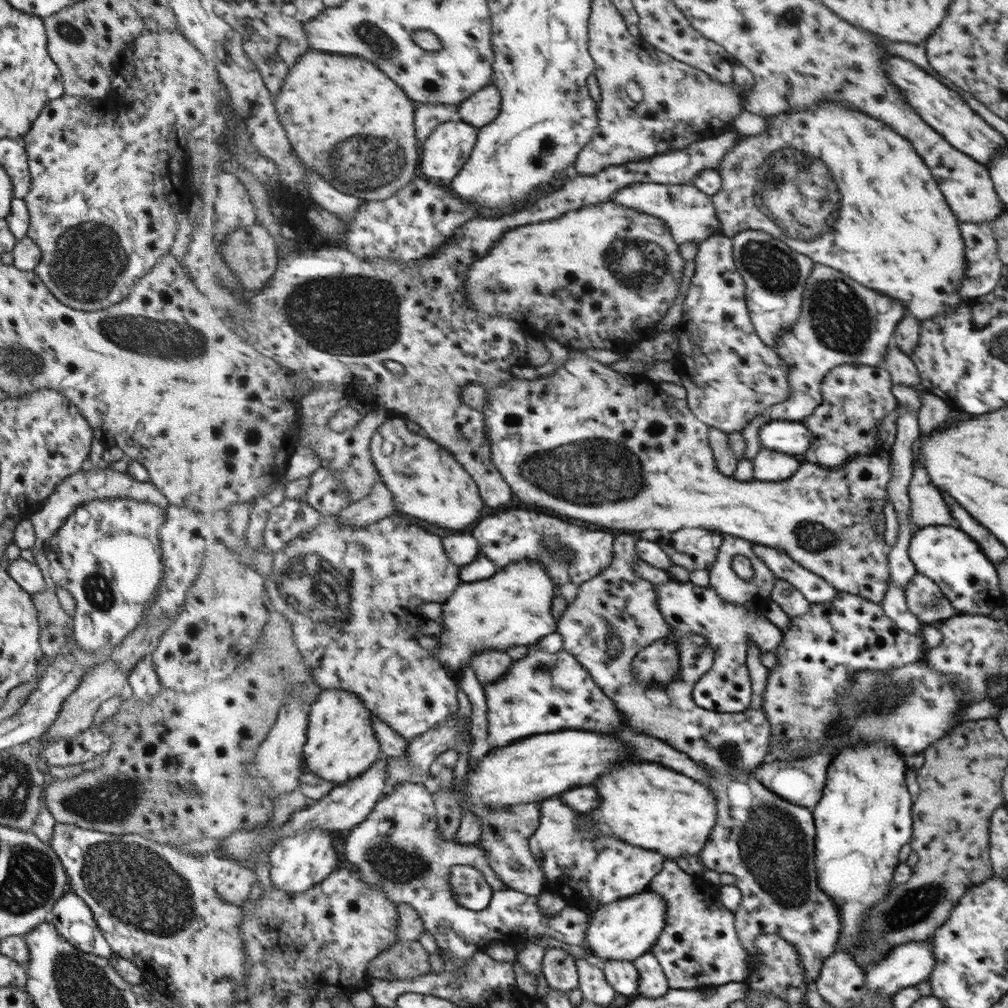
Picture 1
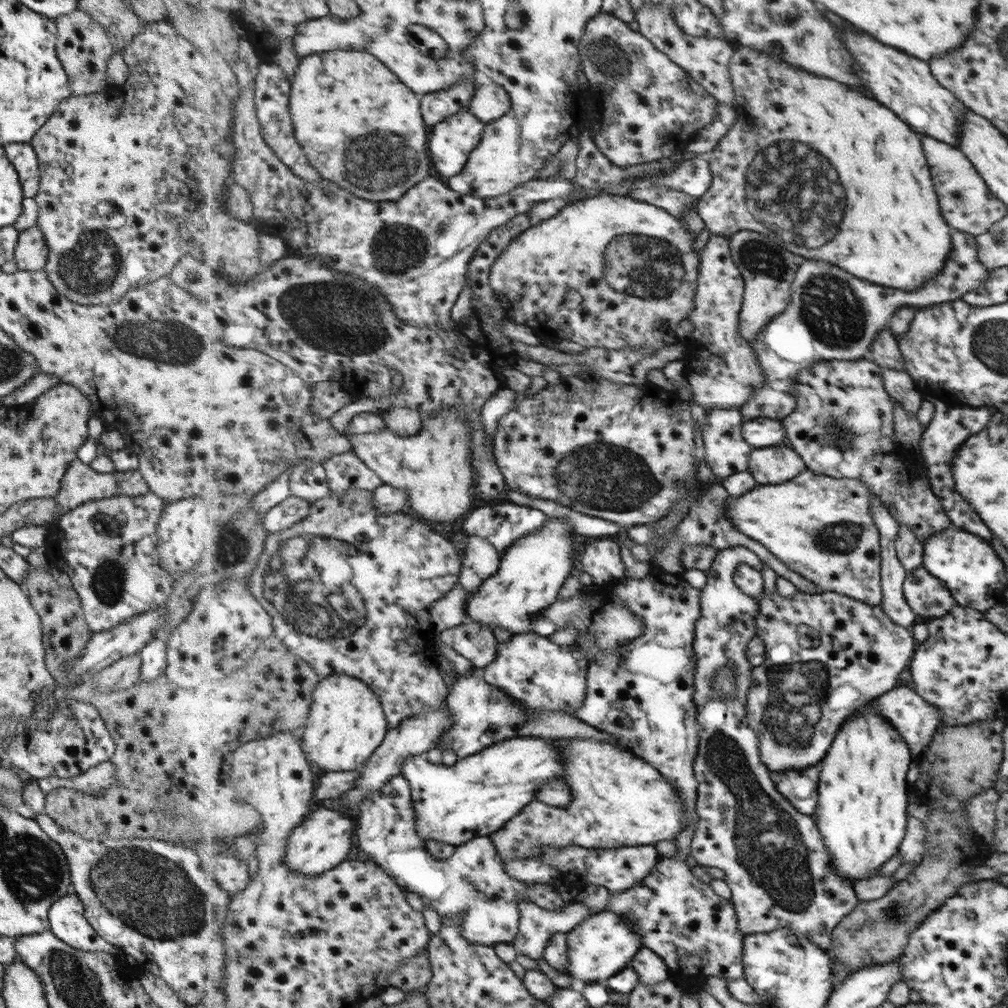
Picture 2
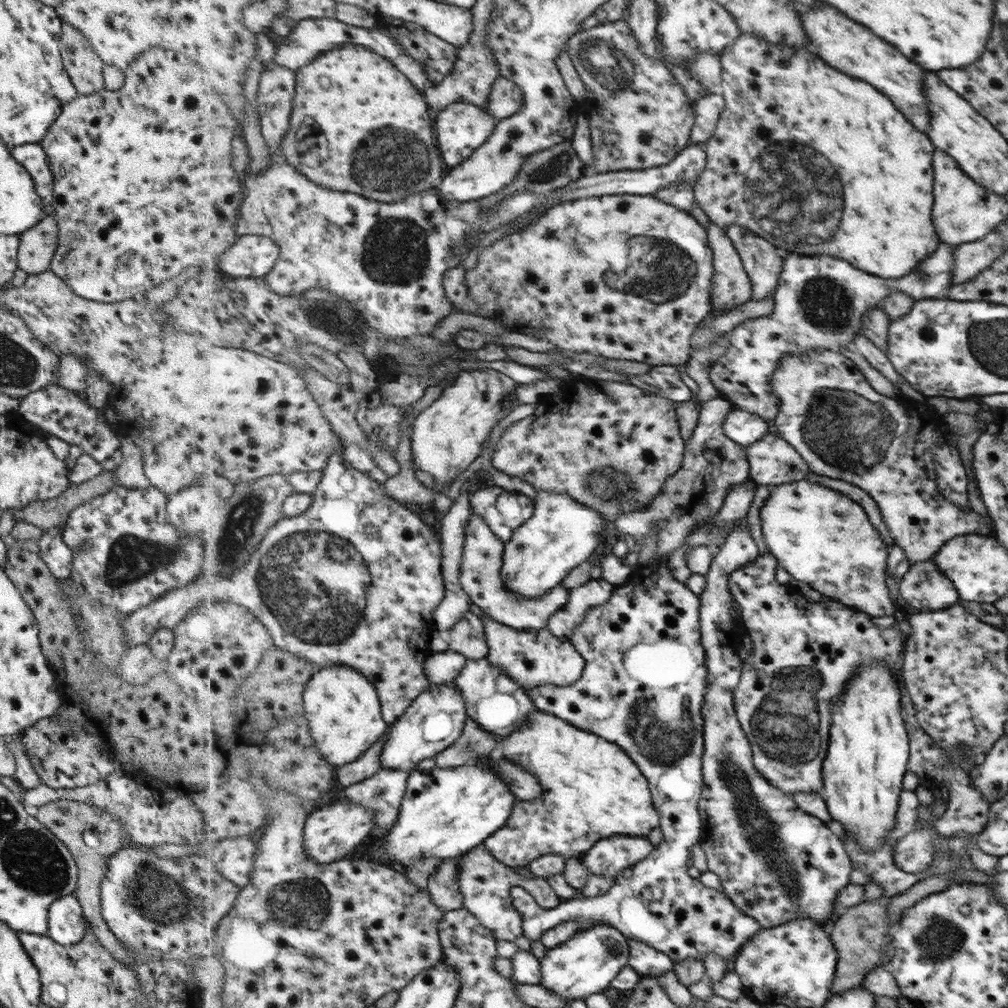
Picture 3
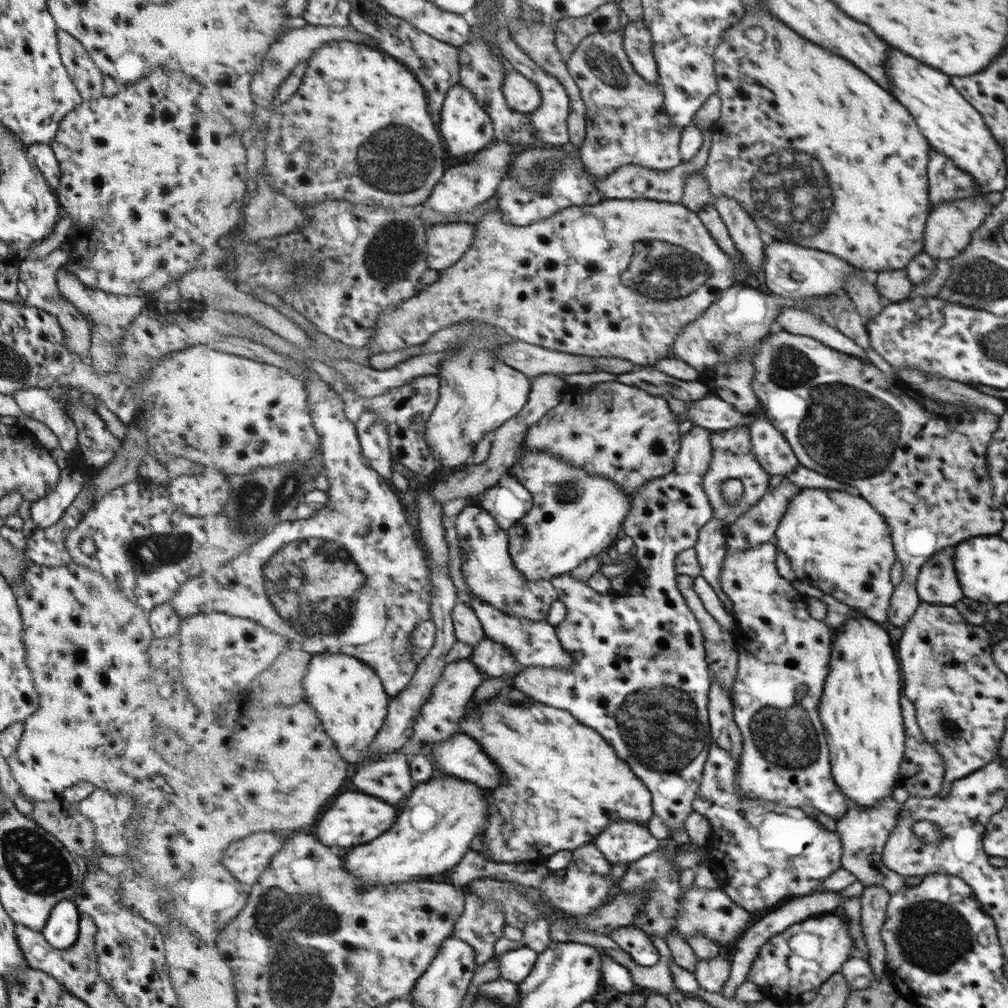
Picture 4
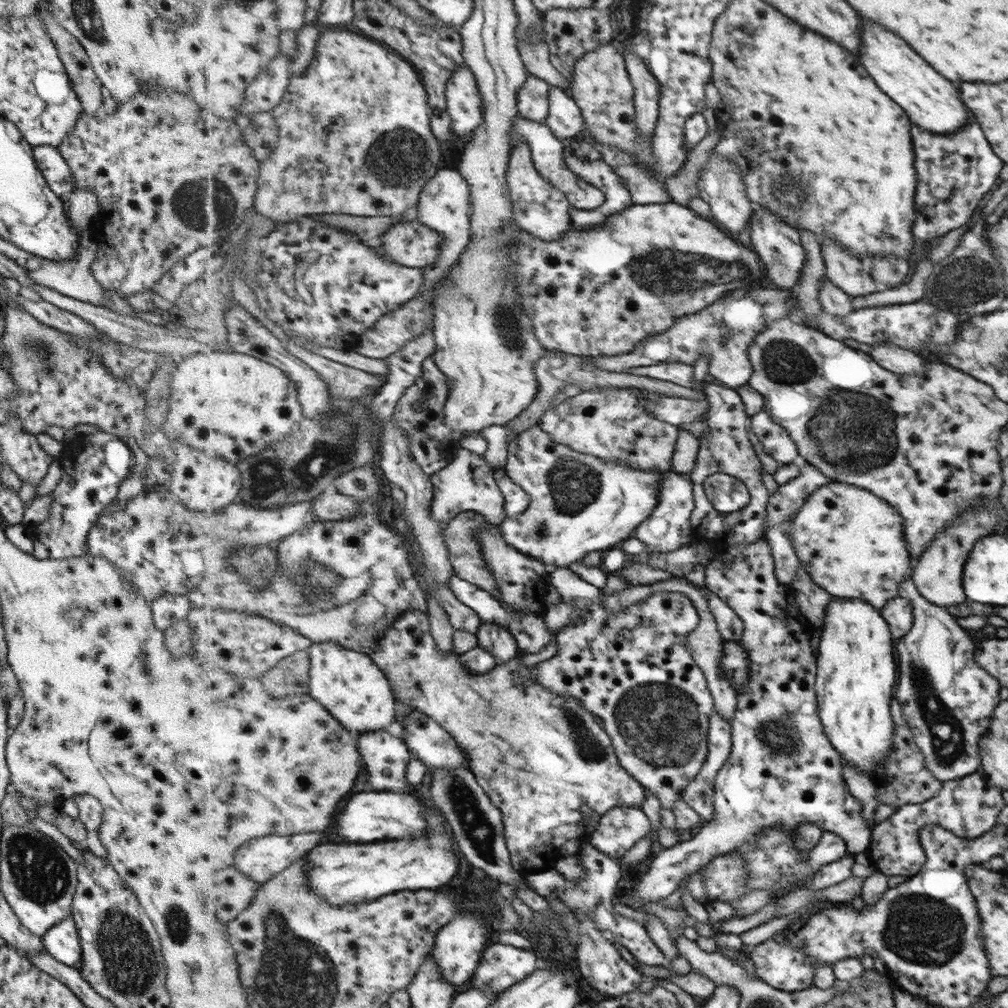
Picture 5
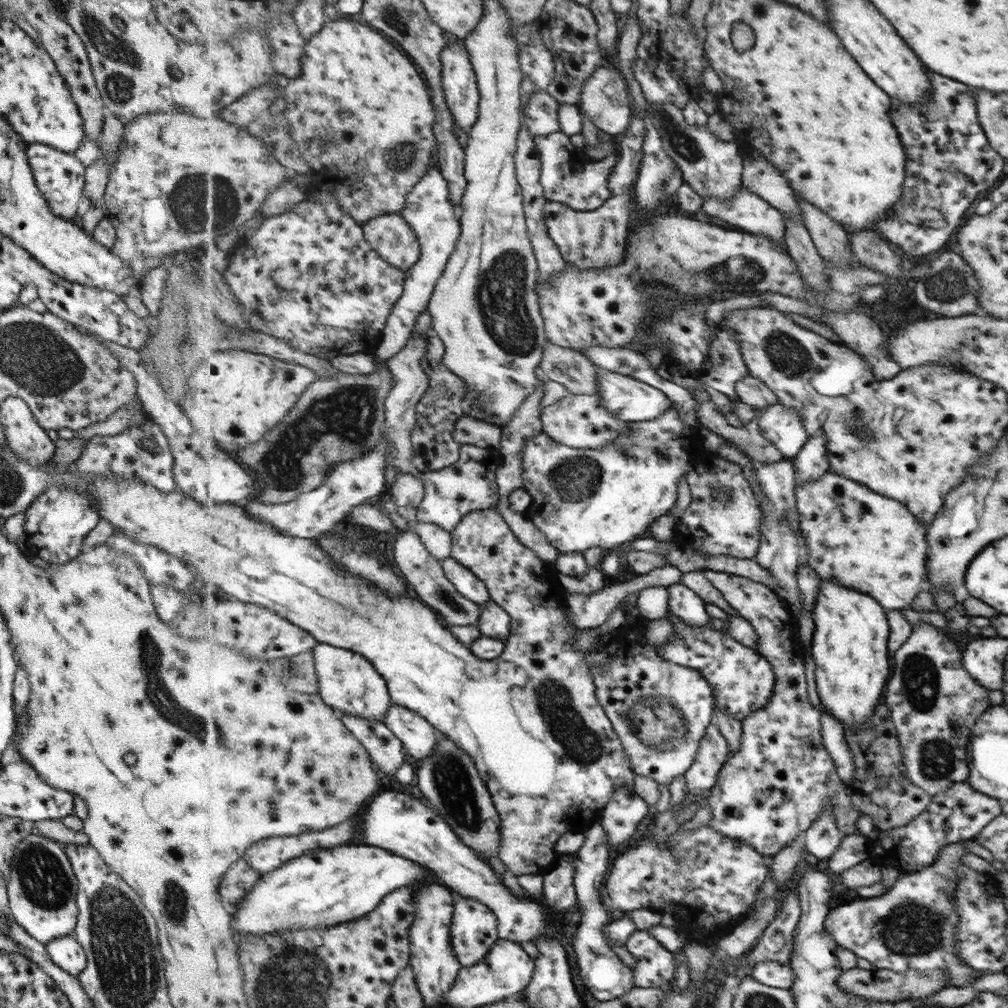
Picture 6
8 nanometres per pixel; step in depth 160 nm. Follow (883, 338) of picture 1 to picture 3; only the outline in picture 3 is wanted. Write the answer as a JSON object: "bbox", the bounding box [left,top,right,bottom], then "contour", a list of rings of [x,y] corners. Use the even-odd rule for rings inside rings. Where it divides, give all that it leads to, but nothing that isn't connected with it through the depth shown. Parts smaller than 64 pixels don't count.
{"bbox":[710,243,955,422],"contour":[[[940,243],[913,276],[901,276],[900,279],[870,275],[848,260],[834,256],[784,252],[783,270],[774,294],[775,311],[727,333],[728,349],[719,363],[712,366],[710,379],[719,394],[733,405],[773,422],[780,412],[780,397],[772,387],[772,376],[785,355],[819,350],[839,353],[841,347],[849,346],[864,332],[865,316],[873,308],[881,308],[883,300],[893,291],[908,294],[913,300],[945,299],[951,288],[949,270],[953,264],[953,251],[955,247]]]}

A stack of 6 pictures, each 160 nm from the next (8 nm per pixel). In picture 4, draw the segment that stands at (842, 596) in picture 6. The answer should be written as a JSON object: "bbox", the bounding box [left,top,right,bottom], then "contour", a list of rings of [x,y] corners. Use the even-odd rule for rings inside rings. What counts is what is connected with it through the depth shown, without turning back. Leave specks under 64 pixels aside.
{"bbox":[820,613,903,807],"contour":[[[861,613],[859,617],[847,619],[840,627],[832,650],[832,674],[829,674],[828,686],[820,704],[821,721],[824,722],[832,753],[832,773],[837,786],[849,798],[851,805],[871,807],[873,804],[881,804],[883,796],[893,788],[903,758],[903,724],[899,710],[901,678],[897,660],[893,656],[887,632]]]}

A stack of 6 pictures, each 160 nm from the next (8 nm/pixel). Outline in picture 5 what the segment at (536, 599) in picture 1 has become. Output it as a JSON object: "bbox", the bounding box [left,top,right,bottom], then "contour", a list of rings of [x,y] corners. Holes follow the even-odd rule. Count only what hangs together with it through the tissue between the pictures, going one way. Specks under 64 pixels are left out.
{"bbox":[499,424,664,570],"contour":[[[539,424],[520,432],[510,442],[508,460],[503,468],[532,496],[532,503],[523,515],[506,517],[499,525],[502,534],[517,551],[538,558],[550,570],[568,567],[581,561],[589,552],[615,549],[619,542],[629,540],[637,527],[657,508],[664,479],[663,471],[642,471],[625,463],[610,463],[597,459],[597,456],[576,452],[570,446],[558,444]]]}

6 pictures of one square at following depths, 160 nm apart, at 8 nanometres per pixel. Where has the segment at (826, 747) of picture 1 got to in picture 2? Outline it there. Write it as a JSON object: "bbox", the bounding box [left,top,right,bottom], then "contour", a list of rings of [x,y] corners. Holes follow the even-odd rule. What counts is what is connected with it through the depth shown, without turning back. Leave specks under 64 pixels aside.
{"bbox":[772,687,941,817],"contour":[[[906,687],[893,688],[892,691],[885,692],[884,695],[871,700],[869,706],[897,730],[897,733],[903,737],[904,743],[908,745],[909,752],[918,758],[926,749],[928,742],[932,739],[932,735],[941,722],[939,711]],[[821,763],[809,766],[807,770],[772,771],[776,788],[801,812],[814,817],[819,800],[819,772]]]}

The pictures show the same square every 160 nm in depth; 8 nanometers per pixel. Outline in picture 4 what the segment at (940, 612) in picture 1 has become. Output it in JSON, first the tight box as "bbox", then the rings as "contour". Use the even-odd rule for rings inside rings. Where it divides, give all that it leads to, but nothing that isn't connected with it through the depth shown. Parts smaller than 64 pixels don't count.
{"bbox":[916,547,964,605],"contour":[[[953,547],[936,552],[920,567],[916,576],[916,595],[921,602],[954,605],[964,598],[953,566]]]}

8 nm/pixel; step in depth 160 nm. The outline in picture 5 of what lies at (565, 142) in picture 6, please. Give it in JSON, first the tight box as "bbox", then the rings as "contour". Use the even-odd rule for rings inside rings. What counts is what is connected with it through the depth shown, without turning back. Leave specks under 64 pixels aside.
{"bbox":[512,116,606,210],"contour":[[[518,116],[514,132],[512,132],[512,140],[513,144],[527,143],[531,147],[532,159],[537,171],[543,175],[543,178],[547,178],[553,187],[563,191],[573,207],[580,210],[594,210],[605,203],[606,196],[599,188],[589,184],[589,182],[579,180],[579,176],[575,172],[571,172],[565,158],[566,146],[563,144],[563,140],[558,139],[546,123],[535,122]]]}

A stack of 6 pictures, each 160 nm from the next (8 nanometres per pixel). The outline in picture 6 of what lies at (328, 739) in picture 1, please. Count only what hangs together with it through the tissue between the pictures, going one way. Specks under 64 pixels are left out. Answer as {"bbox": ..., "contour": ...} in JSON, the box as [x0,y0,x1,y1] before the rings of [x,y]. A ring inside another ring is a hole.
{"bbox":[314,644,393,722],"contour":[[[321,644],[314,648],[316,672],[319,678],[319,694],[323,701],[343,715],[369,718],[384,722],[393,700],[385,678],[375,669],[372,662],[360,653],[331,644]]]}

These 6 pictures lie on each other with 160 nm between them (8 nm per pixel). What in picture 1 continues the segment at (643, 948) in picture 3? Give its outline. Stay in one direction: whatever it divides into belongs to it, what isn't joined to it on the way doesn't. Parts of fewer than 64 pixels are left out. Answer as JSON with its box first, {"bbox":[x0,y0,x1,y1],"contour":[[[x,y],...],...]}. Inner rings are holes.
{"bbox":[634,953,671,998],"contour":[[[652,953],[641,955],[634,961],[640,972],[641,996],[649,998],[661,998],[668,994],[671,985],[660,960]]]}

